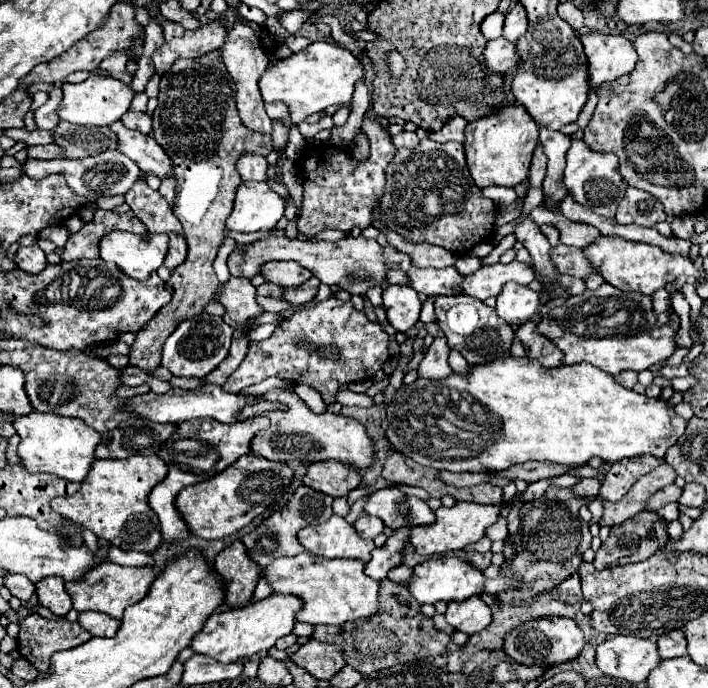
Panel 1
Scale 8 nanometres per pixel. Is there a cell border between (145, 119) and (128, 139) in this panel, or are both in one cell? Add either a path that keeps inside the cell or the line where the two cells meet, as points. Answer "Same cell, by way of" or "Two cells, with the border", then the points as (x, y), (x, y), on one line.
Two cells, with the border (121, 121), (123, 121), (123, 124), (129, 130), (136, 130), (137, 132), (143, 134), (152, 135)

